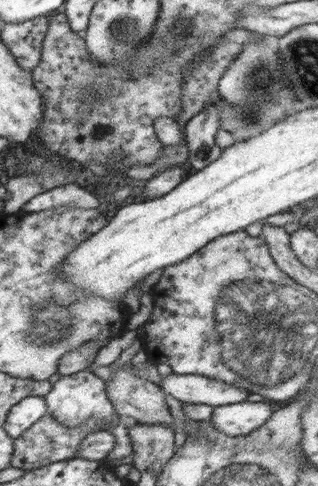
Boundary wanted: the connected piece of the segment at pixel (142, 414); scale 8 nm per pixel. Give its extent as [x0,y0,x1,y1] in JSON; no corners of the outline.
[105,369,175,428]

